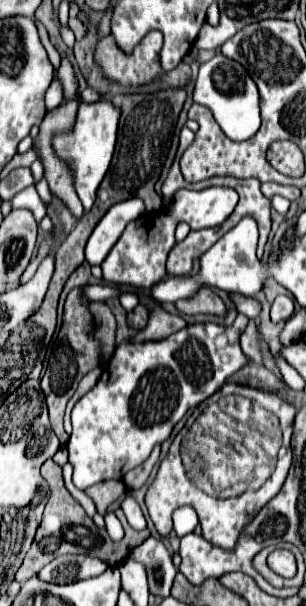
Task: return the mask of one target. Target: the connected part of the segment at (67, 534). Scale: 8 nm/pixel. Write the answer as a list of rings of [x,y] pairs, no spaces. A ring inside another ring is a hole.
[[[47,459],[43,465],[41,465],[41,475],[45,477],[45,481],[49,483],[51,487],[51,499],[45,507],[45,513],[43,513],[43,521],[37,529],[37,535],[35,535],[35,541],[27,553],[27,561],[25,561],[25,581],[33,575],[37,575],[47,563],[51,563],[53,559],[61,557],[61,555],[67,555],[67,553],[73,553],[73,555],[91,555],[91,557],[97,557],[101,561],[105,561],[107,565],[119,565],[127,555],[129,555],[129,547],[125,541],[119,541],[119,543],[113,543],[107,535],[105,529],[99,529],[91,517],[85,515],[83,507],[71,497],[71,493],[67,491],[65,483],[63,483],[63,477],[61,477],[61,467]]]

